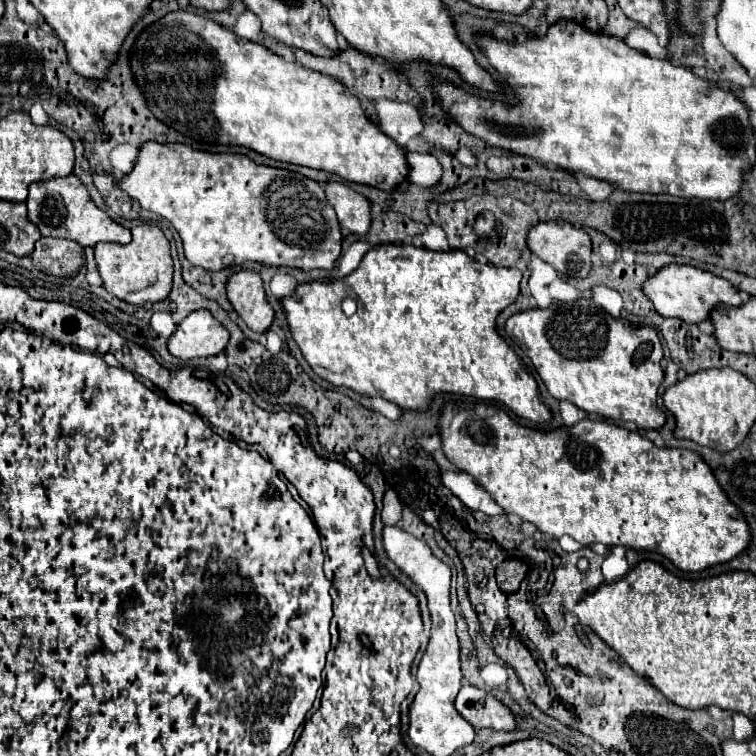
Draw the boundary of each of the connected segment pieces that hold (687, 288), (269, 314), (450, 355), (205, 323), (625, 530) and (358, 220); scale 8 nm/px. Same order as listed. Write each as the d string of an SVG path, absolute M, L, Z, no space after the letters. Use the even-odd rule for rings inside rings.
M671 264L671 266L659 270L655 276L651 276L645 282L643 290L651 298L651 302L655 304L655 310L661 316L679 318L679 320L689 322L689 324L699 324L699 322L711 320L711 312L719 304L729 306L729 308L743 304L739 290L735 290L731 286L731 282L727 282L715 274L709 274L705 270L691 268L691 266L679 266L679 264Z
M241 270L233 274L227 282L227 294L237 314L253 332L265 334L269 330L275 312L267 302L261 274L255 270Z
M385 244L385 246L371 248L363 256L359 268L355 272L351 272L349 276L345 276L345 278L339 278L339 280L333 280L333 282L299 284L295 294L283 300L283 308L287 312L287 322L289 322L291 334L293 334L295 342L297 342L297 346L301 348L305 360L311 364L313 372L317 376L321 376L323 380L331 382L333 386L345 386L345 388L351 388L351 390L355 390L357 394L363 394L363 396L379 396L383 400L389 400L389 402L401 406L403 410L427 410L427 406L431 404L433 396L441 394L441 392L463 394L463 396L473 396L473 398L487 398L487 400L499 400L507 408L511 408L517 416L541 424L541 422L551 422L551 412L547 410L547 406L539 398L539 388L537 388L535 378L525 368L521 358L499 336L497 322L495 322L497 316L511 302L515 302L515 298L519 296L519 282L521 282L521 270L517 270L517 268L497 268L497 266L491 266L491 264L481 264L481 262L469 258L461 250L433 252L433 250L427 250L427 248L417 248L417 246L407 246L407 244ZM347 296L357 302L357 312L353 316L345 316L345 312L341 310L341 302Z
M209 310L191 312L169 338L169 352L179 360L217 356L229 342L229 330Z
M447 404L443 414L441 414L441 438L443 438L443 452L445 456L463 472L471 474L495 500L497 504L507 512L507 514L517 514L523 520L535 524L541 532L551 534L555 538L561 538L563 534L575 538L577 542L581 542L583 546L589 544L605 544L605 546L629 546L633 550L649 550L649 552L659 552L661 556L665 556L667 560L671 560L679 570L683 572L701 572L705 568L717 566L717 564L725 564L733 558L737 558L741 552L745 552L751 544L751 528L745 520L745 514L739 510L739 506L735 506L727 494L723 492L723 488L719 486L711 466L707 466L707 462L693 450L681 450L681 448L657 448L651 440L647 440L645 436L641 436L639 432L631 432L627 428L615 426L613 422L605 422L605 420L583 420L571 428L559 428L555 432L539 432L527 426L519 426L515 420L511 420L507 416L505 410L501 410L495 404L477 404L475 406L461 406L455 408L453 404Z
M329 182L325 186L325 194L337 212L339 224L345 230L349 230L351 234L367 234L369 232L371 204L367 202L365 196L361 196L353 188L339 184L339 182Z

